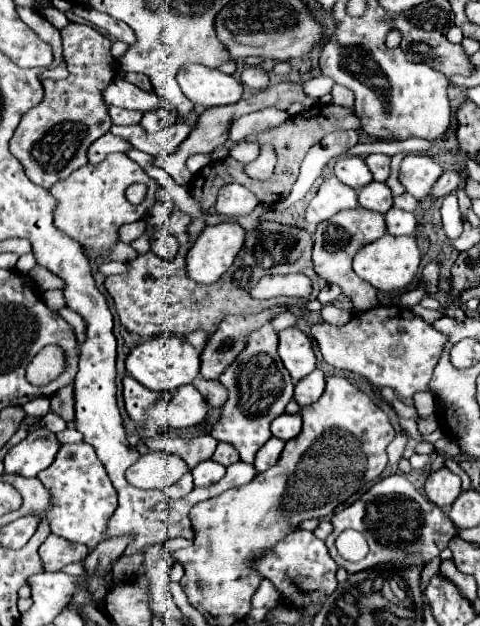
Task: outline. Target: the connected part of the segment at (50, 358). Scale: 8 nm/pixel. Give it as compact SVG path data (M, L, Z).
M49 345L49 347L45 347L45 351L39 351L35 355L35 359L29 363L27 379L31 383L45 385L51 379L55 379L57 375L61 375L63 369L65 369L65 357L63 357L61 349L55 345Z

